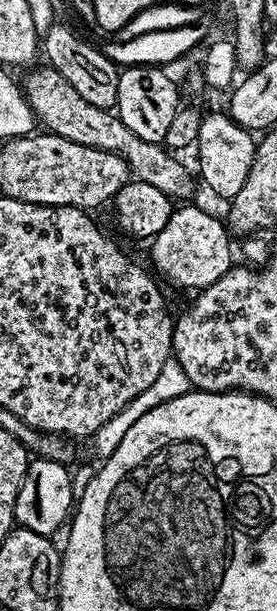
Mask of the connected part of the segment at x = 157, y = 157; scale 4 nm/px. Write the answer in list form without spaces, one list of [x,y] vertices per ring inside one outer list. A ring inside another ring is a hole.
[[[50,67],[42,68],[32,68],[32,73],[21,81],[21,88],[35,113],[36,122],[46,132],[56,133],[85,147],[97,147],[101,151],[121,155],[131,168],[134,180],[149,183],[157,187],[157,191],[165,191],[165,195],[176,202],[183,203],[194,198],[191,196],[195,193],[196,178],[193,173],[191,178],[190,171],[175,158],[178,156],[174,152],[168,151],[162,144],[154,145],[145,139],[137,139],[137,135],[133,135],[133,131],[129,131],[129,127],[125,127],[112,110],[93,107],[89,99],[81,99],[81,95],[77,95],[77,87],[70,85],[65,75]]]

